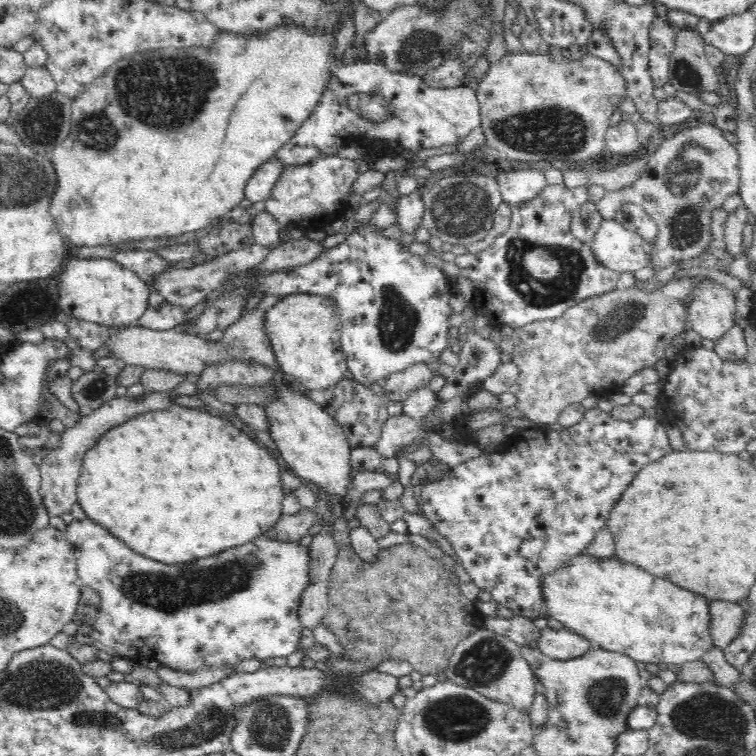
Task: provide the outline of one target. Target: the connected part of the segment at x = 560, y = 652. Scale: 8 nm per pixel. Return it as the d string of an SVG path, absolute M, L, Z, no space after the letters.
M546 628L541 631L536 647L546 656L555 660L571 660L582 657L594 645L584 637L567 629L553 630Z

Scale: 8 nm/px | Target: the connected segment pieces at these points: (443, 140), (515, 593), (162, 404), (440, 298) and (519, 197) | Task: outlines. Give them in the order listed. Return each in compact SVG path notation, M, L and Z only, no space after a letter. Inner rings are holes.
M356 60L343 66L332 64L327 68L327 81L318 104L298 127L294 138L282 146L274 157L285 167L306 165L308 162L318 161L318 158L338 155L341 148L358 144L366 150L364 161L367 164L382 156L394 159L408 150L423 151L462 142L474 128L482 124L480 112L476 90L466 85L436 89L428 86L421 76L390 71L382 63L364 60ZM356 93L381 94L394 100L394 121L380 127L354 114L348 108L347 98ZM376 146L380 146L380 154L376 154Z
M599 407L585 410L584 418L570 426L570 428L560 428L560 430L543 429L539 426L532 429L520 429L507 436L504 445L491 452L490 454L482 453L475 456L462 464L451 468L441 479L433 480L433 477L423 485L419 506L425 516L430 519L435 528L450 542L452 550L456 552L455 559L459 561L462 568L468 572L471 580L478 586L480 591L491 594L491 600L497 604L512 610L516 616L526 616L530 619L538 619L544 613L543 597L541 596L541 578L542 575L553 571L556 567L561 567L572 555L582 553L585 548L594 540L596 533L606 525L610 512L613 512L616 502L620 500L622 493L632 484L634 477L644 466L650 463L658 462L666 454L674 452L670 444L670 436L666 428L659 422L659 418L636 418L634 420L622 420L615 418L612 412L604 412Z
M153 391L146 392L140 398L131 398L128 395L115 397L104 406L100 406L98 410L82 417L73 427L68 427L61 434L57 449L50 450L39 465L39 473L41 474L39 493L48 516L61 516L64 513L71 512L72 505L77 501L77 480L80 478L84 455L90 446L94 446L107 430L126 423L130 418L136 418L142 412L165 409L174 405L173 402L174 397L170 394Z
M362 225L354 229L352 233L347 235L346 239L320 253L320 256L306 264L307 266L295 269L290 273L275 273L265 277L258 288L254 288L252 292L262 292L262 294L268 296L278 296L279 298L286 296L287 294L315 294L326 297L330 304L335 308L335 312L339 316L339 323L341 326L341 349L346 357L347 368L352 373L353 379L361 382L365 385L371 385L372 383L381 383L383 379L389 377L394 371L404 370L407 366L410 366L415 362L426 362L430 365L440 361L440 354L451 341L449 337L449 317L452 315L452 309L449 305L449 300L452 297L449 290L446 288L447 276L442 272L440 267L436 267L432 264L424 262L420 256L412 254L408 251L408 247L402 245L400 240L391 239L385 237L382 231L376 228L374 225Z
M540 169L514 170L502 172L497 177L503 201L511 206L522 204L536 195L548 185L545 171Z

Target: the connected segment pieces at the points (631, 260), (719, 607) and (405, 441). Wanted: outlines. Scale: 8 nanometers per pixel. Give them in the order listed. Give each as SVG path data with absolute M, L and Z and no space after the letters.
M603 220L591 242L595 260L614 273L635 273L650 262L652 244L620 225L616 220Z
M712 602L710 604L710 639L724 650L738 634L744 624L745 612L736 602Z
M402 411L401 414L388 418L380 440L374 448L383 457L396 458L400 448L410 445L415 438L418 438L421 429L422 425L419 422Z

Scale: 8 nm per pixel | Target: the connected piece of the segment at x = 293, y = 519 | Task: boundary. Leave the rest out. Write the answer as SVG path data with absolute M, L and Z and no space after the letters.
M302 508L298 514L292 516L283 514L271 532L273 532L273 538L278 542L299 542L303 536L308 534L308 530L314 524L315 511Z

